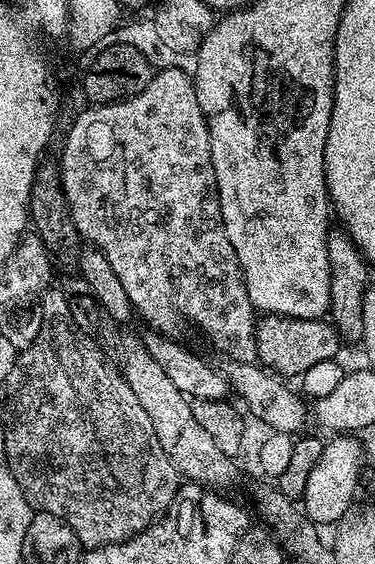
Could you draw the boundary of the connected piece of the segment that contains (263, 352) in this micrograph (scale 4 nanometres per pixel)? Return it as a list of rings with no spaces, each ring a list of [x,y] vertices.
[[[266,314],[256,320],[255,334],[257,359],[278,376],[281,374],[301,377],[319,362],[336,360],[339,355],[337,350],[343,347],[343,340],[333,328],[332,322],[321,319],[287,319],[280,315]]]

